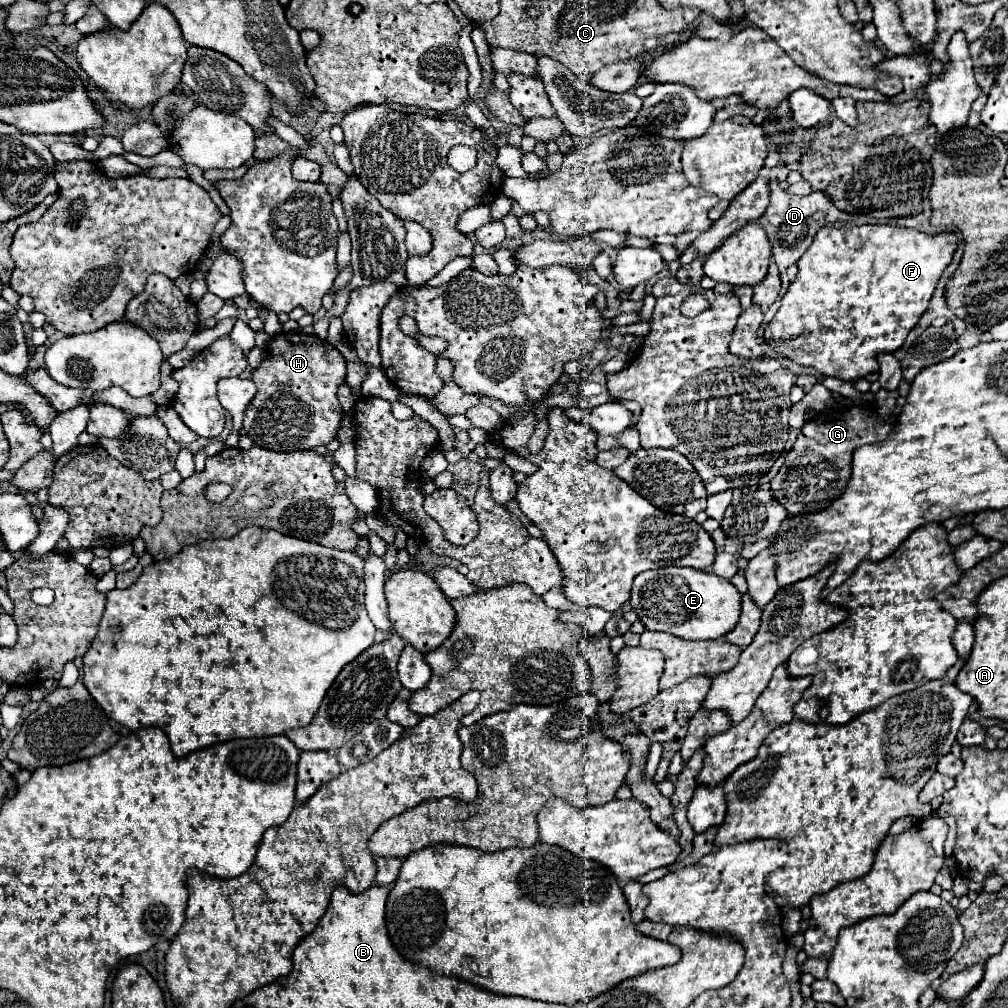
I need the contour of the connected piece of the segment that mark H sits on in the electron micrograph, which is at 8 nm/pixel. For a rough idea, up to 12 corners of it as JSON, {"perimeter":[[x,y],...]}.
{"perimeter":[[280,332],[252,370],[242,432],[266,450],[330,444],[342,354]]}

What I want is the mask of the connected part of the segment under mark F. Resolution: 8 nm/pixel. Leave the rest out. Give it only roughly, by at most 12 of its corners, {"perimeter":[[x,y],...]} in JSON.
{"perimeter":[[820,228],[764,340],[824,376],[878,372],[954,232]]}

